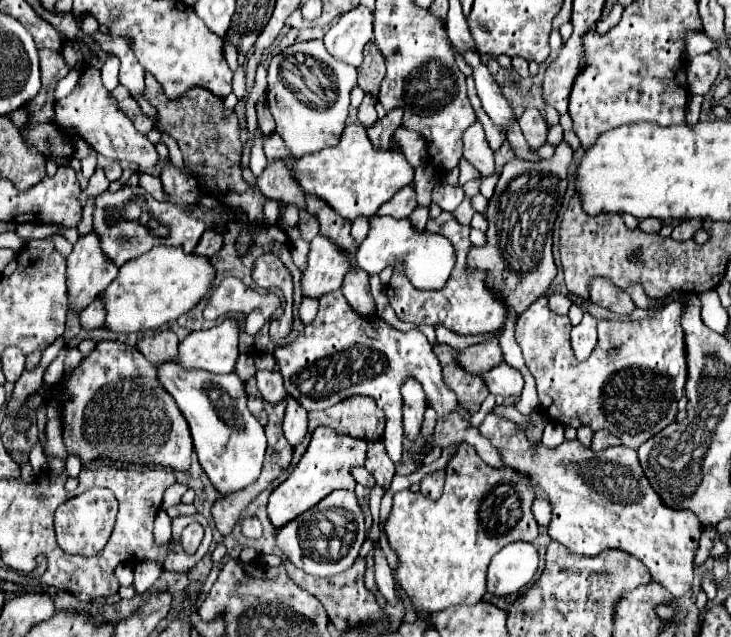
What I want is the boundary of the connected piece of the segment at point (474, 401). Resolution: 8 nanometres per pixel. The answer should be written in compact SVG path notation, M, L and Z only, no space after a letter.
M434 344L434 354L440 360L442 366L442 376L444 376L444 384L456 394L458 402L470 410L476 412L480 408L480 404L484 402L484 398L490 394L482 376L480 374L472 374L468 370L464 370L458 360L456 354L458 350L454 350L448 344Z

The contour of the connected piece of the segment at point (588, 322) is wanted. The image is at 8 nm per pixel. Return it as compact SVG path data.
M584 312L584 318L578 326L572 328L572 348L578 360L586 360L596 346L596 318L590 312Z

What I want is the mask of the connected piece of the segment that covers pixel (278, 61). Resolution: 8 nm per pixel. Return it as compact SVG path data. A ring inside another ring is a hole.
M324 50L322 62L330 70L334 70L334 74L340 74L340 78L337 78L338 98L334 106L324 108L324 110L316 110L316 108L304 106L304 102L298 102L298 98L294 98L290 88L286 84L282 84L282 78L280 78L282 60L284 60L284 54L280 52L278 56L272 58L270 68L268 68L268 106L270 106L270 112L272 112L274 122L276 122L276 132L284 140L284 144L290 150L292 158L302 158L306 154L320 152L322 148L336 146L336 142L340 140L340 134L344 130L346 116L348 116L350 90L356 86L356 68L339 60L334 60L334 57L329 53L326 54L326 50Z

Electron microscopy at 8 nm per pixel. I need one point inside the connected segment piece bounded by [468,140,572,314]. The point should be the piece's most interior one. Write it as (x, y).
(521, 214)

